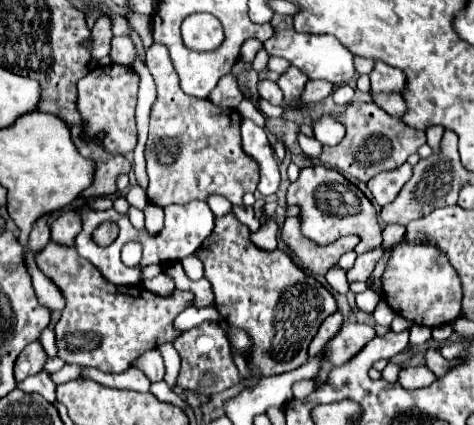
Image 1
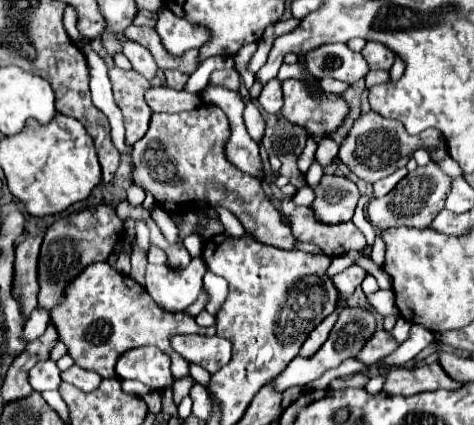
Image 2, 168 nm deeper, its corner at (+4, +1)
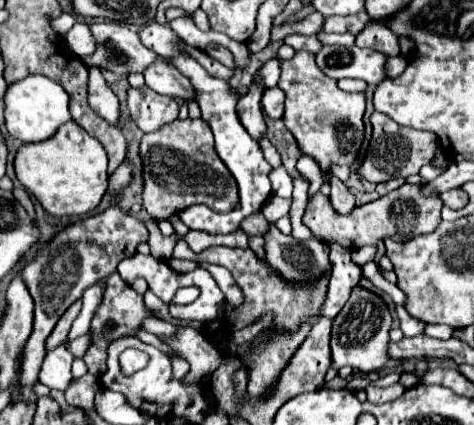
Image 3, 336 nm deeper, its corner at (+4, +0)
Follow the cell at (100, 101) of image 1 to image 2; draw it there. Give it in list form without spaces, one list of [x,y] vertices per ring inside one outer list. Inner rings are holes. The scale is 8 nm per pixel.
[[[118,66],[110,68],[108,76],[112,82],[116,106],[124,114],[126,144],[132,146],[148,130],[152,110],[144,102],[144,92],[150,88],[150,82],[136,70],[122,70]]]

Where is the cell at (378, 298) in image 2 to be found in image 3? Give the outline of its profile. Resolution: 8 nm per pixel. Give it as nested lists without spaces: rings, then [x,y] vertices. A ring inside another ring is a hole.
[[[396,307],[396,311],[398,311],[398,317],[400,317],[400,321],[402,321],[402,331],[404,331],[406,337],[424,335],[424,327],[426,327],[426,323],[422,323],[422,321],[414,319],[412,315],[408,315],[408,311],[406,311],[404,307]]]

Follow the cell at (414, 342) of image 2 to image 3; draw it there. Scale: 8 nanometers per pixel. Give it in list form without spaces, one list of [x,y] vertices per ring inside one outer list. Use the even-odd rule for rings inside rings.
[[[426,325],[426,335],[428,337],[436,337],[436,339],[448,339],[452,337],[454,329],[446,327],[446,325]]]

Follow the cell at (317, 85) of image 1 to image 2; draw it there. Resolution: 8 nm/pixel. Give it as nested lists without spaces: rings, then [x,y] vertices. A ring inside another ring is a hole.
[[[324,78],[324,80],[320,80],[320,88],[322,88],[324,92],[336,92],[336,94],[340,94],[340,92],[344,92],[344,90],[348,88],[348,84],[344,84],[344,82],[338,82],[338,80]]]

